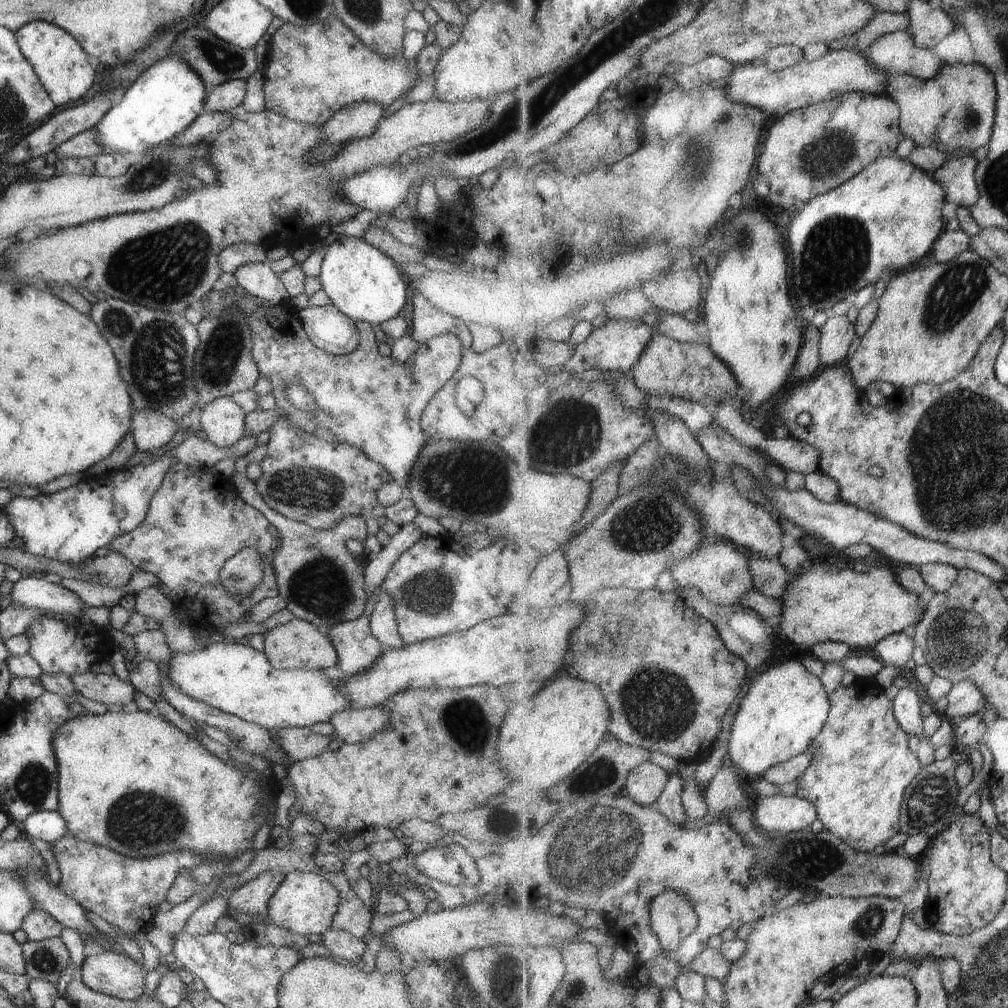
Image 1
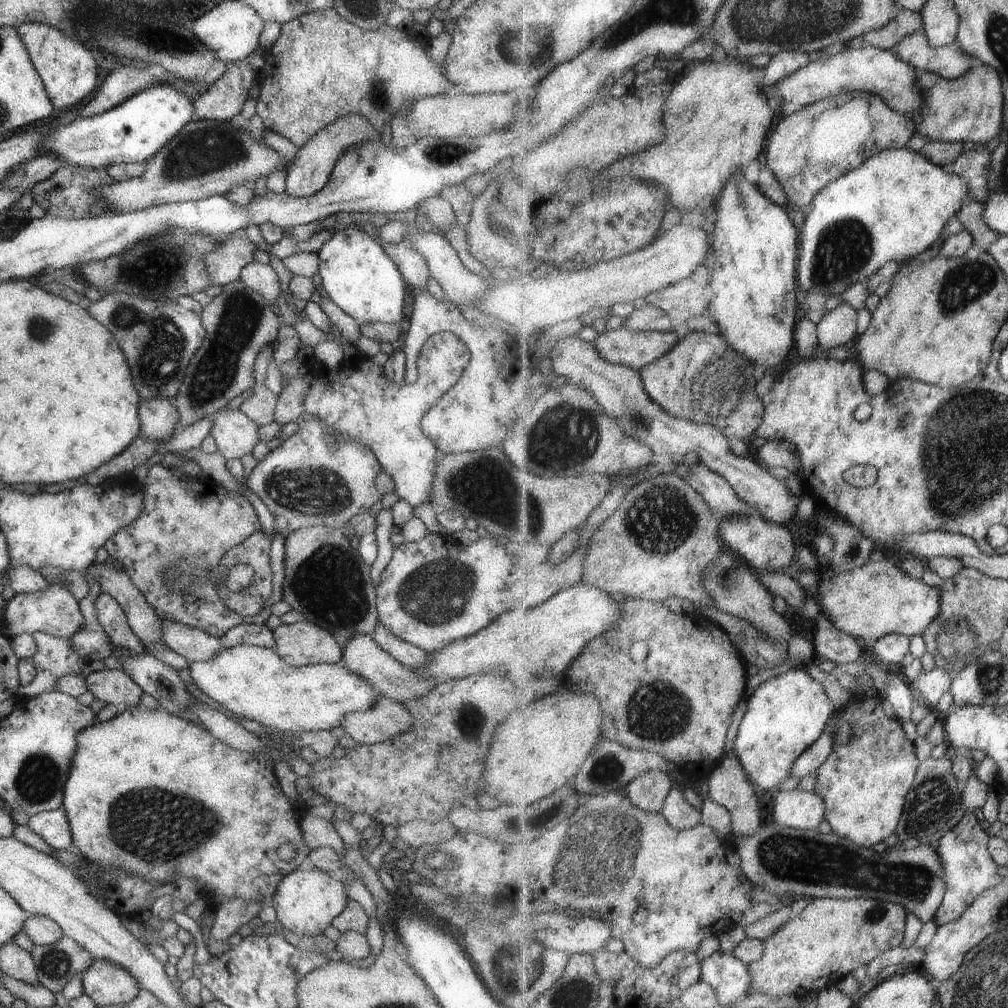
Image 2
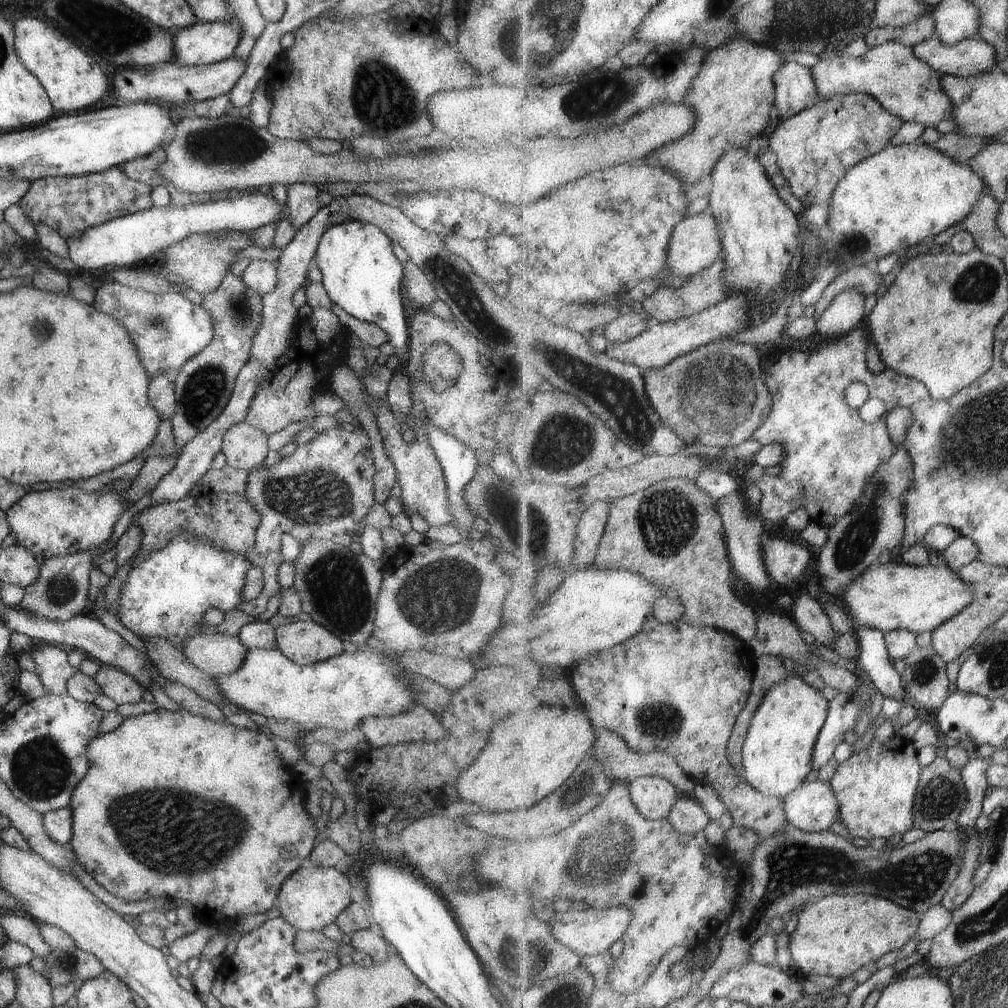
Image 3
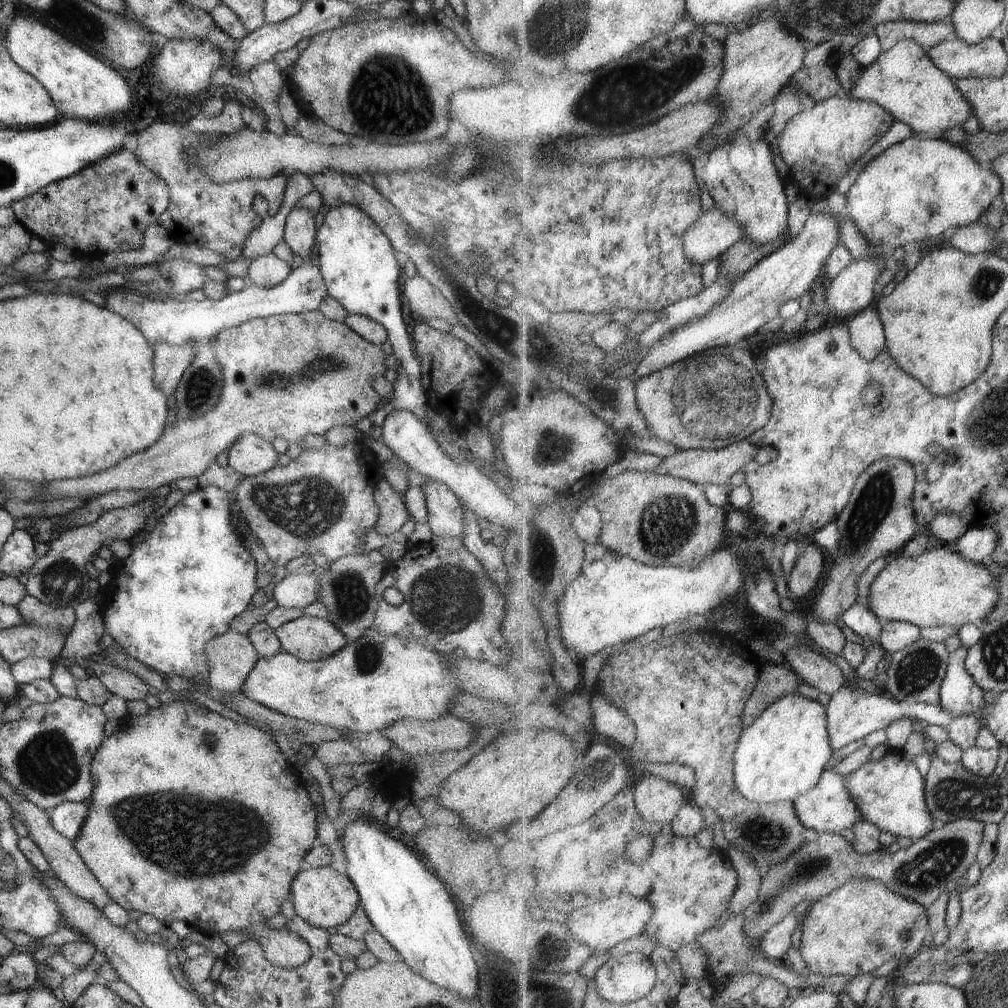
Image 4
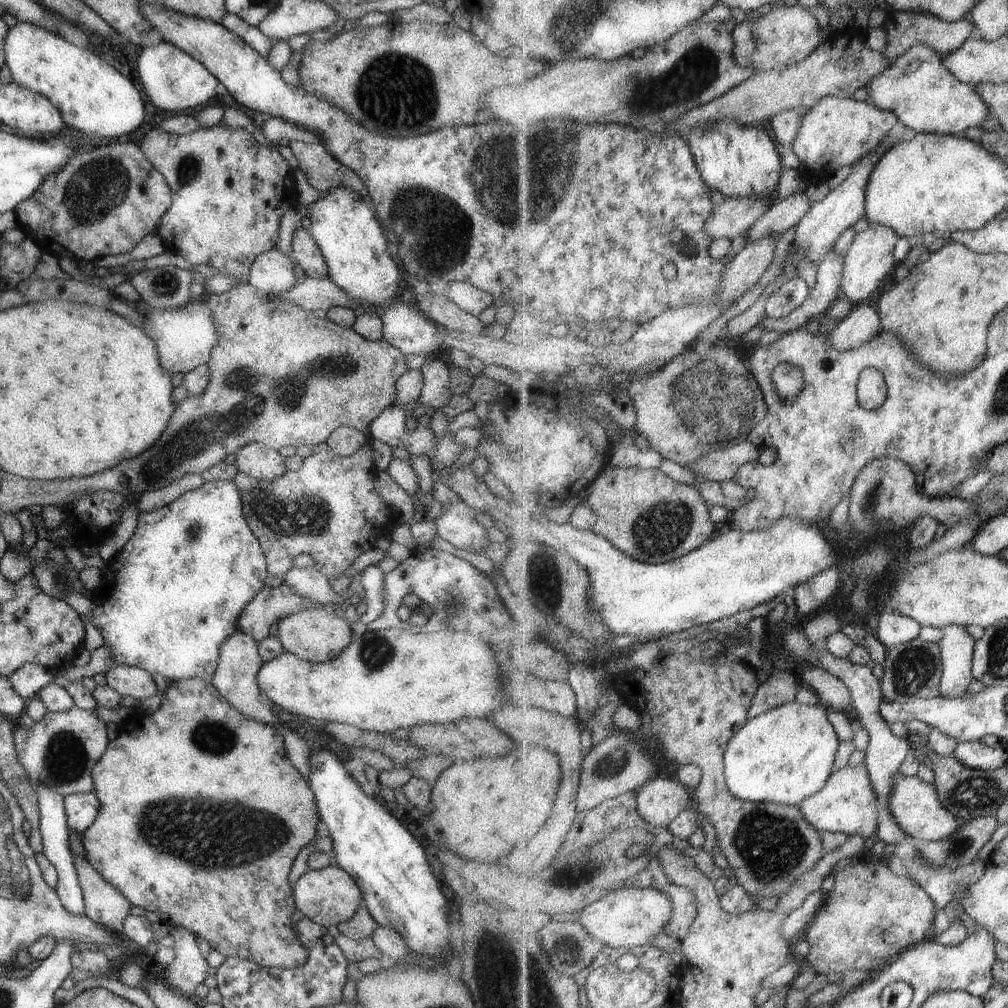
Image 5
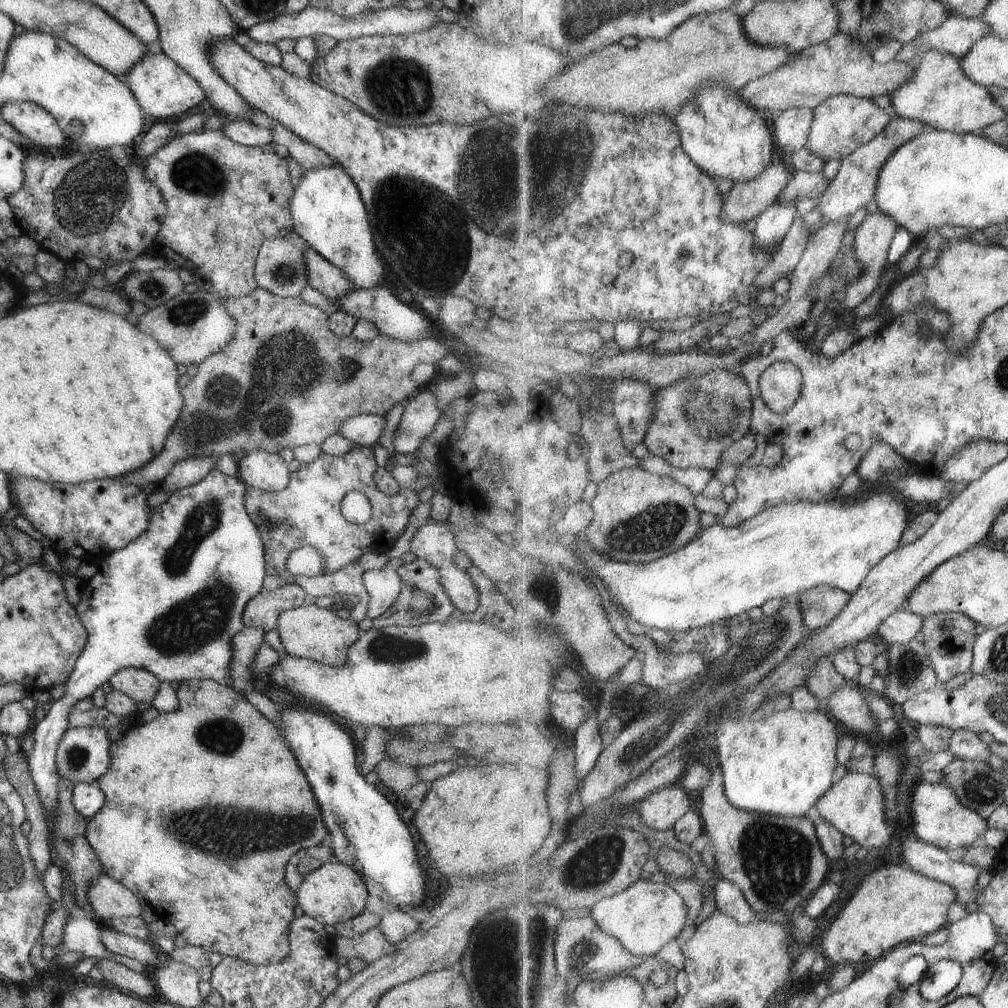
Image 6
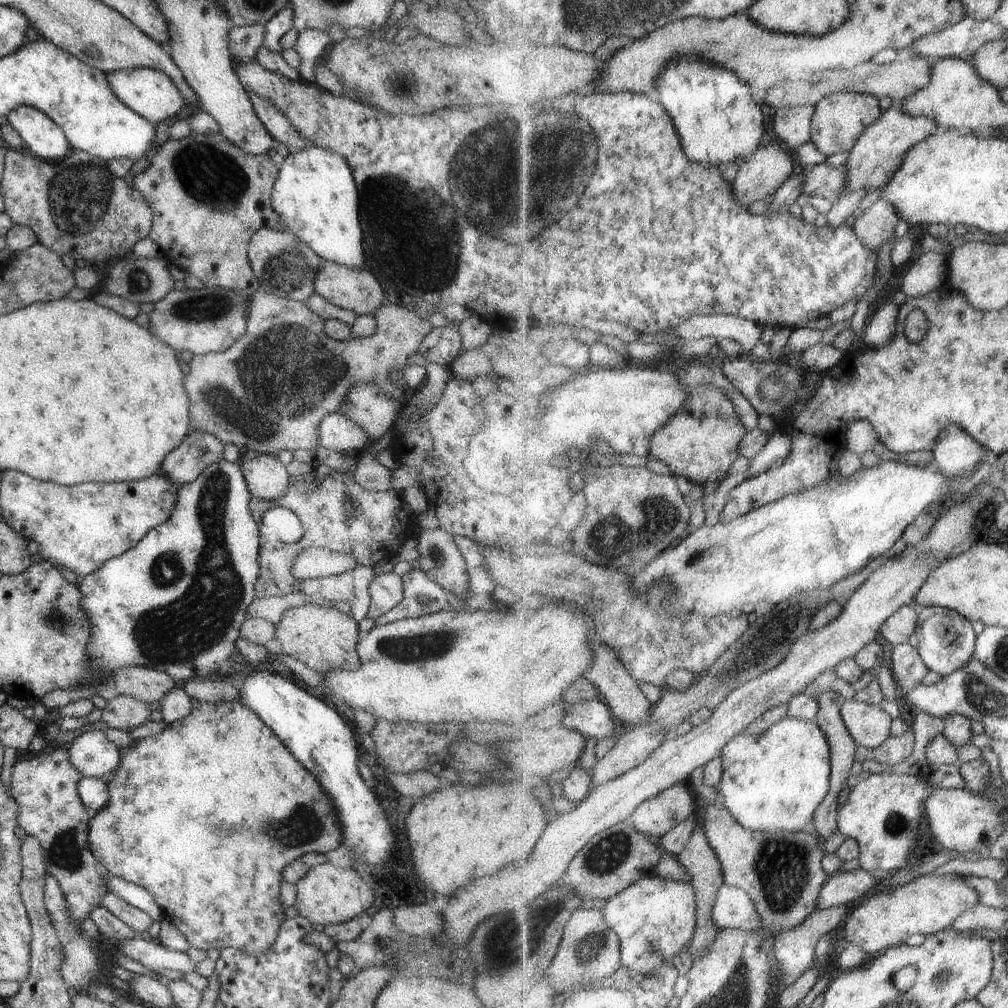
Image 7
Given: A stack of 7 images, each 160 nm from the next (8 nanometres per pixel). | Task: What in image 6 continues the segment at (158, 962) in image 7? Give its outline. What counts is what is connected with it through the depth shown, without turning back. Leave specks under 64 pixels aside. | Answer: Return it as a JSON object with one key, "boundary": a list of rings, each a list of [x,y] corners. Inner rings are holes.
{"boundary":[[[101,926],[99,933],[101,944],[113,954],[121,954],[127,958],[133,958],[148,969],[155,967],[157,954],[153,950],[151,942],[144,941],[129,935],[114,931],[107,926]]]}

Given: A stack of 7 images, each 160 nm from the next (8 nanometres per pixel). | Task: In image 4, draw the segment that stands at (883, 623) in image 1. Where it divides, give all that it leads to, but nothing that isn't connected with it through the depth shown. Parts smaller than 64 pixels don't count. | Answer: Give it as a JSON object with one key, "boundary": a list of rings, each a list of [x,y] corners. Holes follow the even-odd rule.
{"boundary":[[[939,542],[925,554],[913,557],[897,557],[879,572],[871,583],[867,606],[883,621],[905,621],[919,628],[934,626],[954,626],[956,629],[965,624],[980,626],[999,602],[996,577],[985,564],[974,563],[958,553],[950,544]]]}

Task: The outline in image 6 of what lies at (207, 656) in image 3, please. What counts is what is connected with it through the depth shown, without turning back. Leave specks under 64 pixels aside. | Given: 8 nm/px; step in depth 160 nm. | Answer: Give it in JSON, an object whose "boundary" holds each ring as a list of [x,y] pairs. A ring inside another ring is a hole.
{"boundary":[[[243,627],[238,630],[230,640],[231,643],[231,658],[229,666],[228,684],[232,689],[243,694],[243,691],[251,690],[249,685],[249,674],[247,673],[253,668],[253,660],[257,649],[263,642],[264,632],[259,627]]]}

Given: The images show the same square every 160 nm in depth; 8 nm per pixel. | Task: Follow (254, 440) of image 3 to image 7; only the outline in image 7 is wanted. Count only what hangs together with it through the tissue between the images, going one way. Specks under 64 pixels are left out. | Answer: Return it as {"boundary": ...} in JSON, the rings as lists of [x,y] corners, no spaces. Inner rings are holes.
{"boundary":[[[258,455],[239,462],[246,487],[253,498],[277,500],[288,492],[289,476],[285,465],[269,455]]]}

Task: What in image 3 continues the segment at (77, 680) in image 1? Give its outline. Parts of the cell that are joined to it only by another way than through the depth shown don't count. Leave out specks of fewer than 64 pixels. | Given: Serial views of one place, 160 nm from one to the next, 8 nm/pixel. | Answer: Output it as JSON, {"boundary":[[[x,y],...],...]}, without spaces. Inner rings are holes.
{"boundary":[[[100,665],[93,678],[99,685],[100,692],[108,696],[117,705],[139,702],[145,688],[132,676],[111,665]]]}

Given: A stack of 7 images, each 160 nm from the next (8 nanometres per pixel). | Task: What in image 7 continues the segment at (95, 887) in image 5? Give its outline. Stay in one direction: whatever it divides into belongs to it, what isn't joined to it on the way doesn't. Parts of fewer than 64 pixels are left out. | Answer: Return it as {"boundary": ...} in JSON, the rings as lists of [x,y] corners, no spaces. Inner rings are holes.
{"boundary":[[[109,890],[99,899],[99,906],[113,913],[137,934],[147,931],[152,922],[152,918],[146,912],[127,904]]]}

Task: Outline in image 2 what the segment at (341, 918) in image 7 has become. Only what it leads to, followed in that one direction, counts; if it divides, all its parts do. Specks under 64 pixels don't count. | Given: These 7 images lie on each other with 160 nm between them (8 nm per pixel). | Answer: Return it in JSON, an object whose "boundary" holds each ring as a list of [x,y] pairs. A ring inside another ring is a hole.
{"boundary":[[[297,868],[288,872],[277,883],[271,896],[277,922],[299,936],[318,935],[343,910],[347,900],[345,884],[338,874],[318,868]]]}

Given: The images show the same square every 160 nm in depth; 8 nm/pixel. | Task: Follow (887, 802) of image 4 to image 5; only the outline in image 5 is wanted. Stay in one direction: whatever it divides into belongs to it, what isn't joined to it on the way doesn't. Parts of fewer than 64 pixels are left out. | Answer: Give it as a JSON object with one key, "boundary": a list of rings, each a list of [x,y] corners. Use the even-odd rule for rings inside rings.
{"boundary":[[[899,772],[894,776],[893,788],[889,795],[889,808],[897,821],[897,824],[911,838],[917,842],[937,842],[948,839],[953,833],[960,830],[960,826],[966,823],[963,819],[951,814],[941,804],[937,789],[933,783],[927,783],[913,775],[904,775]]]}

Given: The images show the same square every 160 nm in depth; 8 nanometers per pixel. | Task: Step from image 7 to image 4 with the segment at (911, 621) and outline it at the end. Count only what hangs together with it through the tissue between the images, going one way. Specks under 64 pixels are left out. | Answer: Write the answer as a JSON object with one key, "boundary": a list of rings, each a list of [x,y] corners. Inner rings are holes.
{"boundary":[[[885,621],[882,623],[880,644],[887,656],[915,644],[921,639],[921,630],[917,625],[905,621]]]}

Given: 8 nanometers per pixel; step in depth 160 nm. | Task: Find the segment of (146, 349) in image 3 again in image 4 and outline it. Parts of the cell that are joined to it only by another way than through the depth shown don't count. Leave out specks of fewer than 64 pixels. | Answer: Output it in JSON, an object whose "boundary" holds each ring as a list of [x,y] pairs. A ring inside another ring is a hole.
{"boundary":[[[309,262],[292,270],[289,276],[275,286],[265,288],[246,283],[244,289],[232,291],[219,300],[204,299],[195,301],[192,298],[148,298],[139,292],[129,290],[113,290],[104,297],[107,310],[117,313],[128,320],[150,342],[167,343],[179,346],[187,343],[201,344],[209,342],[221,329],[234,327],[242,322],[257,317],[265,318],[281,313],[302,313],[318,308],[321,299],[327,295],[324,280],[318,268]]]}

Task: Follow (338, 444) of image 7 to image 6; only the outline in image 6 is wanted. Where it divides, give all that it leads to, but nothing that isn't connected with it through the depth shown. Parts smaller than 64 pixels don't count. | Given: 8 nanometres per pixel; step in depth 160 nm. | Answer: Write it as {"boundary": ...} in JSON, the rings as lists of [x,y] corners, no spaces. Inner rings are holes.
{"boundary":[[[359,413],[342,420],[335,433],[347,438],[348,441],[352,442],[353,446],[373,447],[376,443],[379,443],[385,425],[386,418],[384,415],[364,415]]]}

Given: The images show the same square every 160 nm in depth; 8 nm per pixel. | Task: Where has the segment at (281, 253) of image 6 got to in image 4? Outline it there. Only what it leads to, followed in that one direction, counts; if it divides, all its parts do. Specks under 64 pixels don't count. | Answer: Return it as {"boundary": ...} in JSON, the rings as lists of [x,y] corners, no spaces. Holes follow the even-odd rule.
{"boundary":[[[272,253],[255,257],[247,267],[246,282],[258,287],[269,288],[285,280],[290,266]]]}

